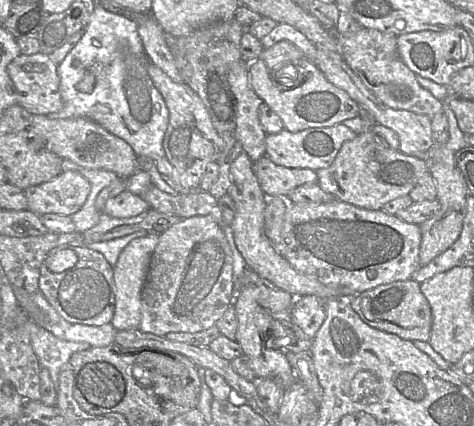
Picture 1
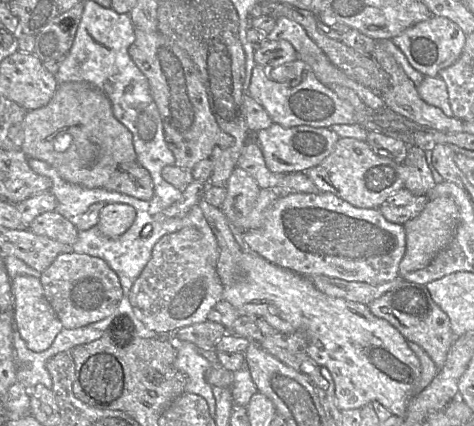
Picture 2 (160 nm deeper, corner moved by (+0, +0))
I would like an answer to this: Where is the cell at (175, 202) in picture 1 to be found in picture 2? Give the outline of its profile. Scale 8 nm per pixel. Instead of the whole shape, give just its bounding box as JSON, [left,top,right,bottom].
[104,161,154,201]

